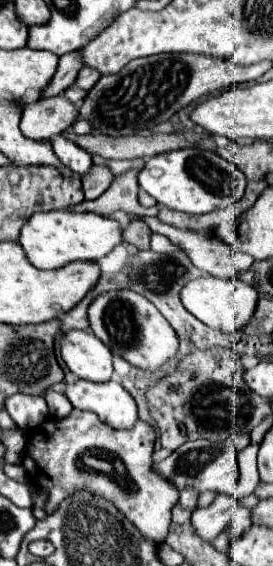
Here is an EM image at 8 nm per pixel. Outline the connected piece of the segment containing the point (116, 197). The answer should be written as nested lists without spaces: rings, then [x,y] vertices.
[[[130,170],[130,172],[122,174],[122,176],[116,176],[116,178],[112,180],[110,188],[108,188],[102,196],[98,196],[96,200],[84,200],[84,202],[76,204],[76,206],[70,208],[70,210],[74,210],[74,212],[94,212],[94,214],[100,214],[100,216],[110,216],[112,212],[122,210],[122,212],[138,214],[140,217],[156,217],[159,212],[157,207],[153,207],[153,210],[142,208],[138,202],[138,198],[136,198],[136,194],[138,194],[138,180],[136,180],[136,176],[138,176],[138,170]]]

